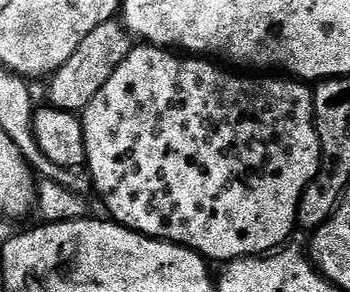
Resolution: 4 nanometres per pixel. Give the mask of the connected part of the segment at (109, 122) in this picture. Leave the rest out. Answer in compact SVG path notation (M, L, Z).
M151 44L133 45L132 51L126 56L126 60L122 60L122 64L118 64L118 72L114 72L114 76L110 76L110 80L106 80L106 85L102 88L102 92L98 92L98 96L94 96L94 100L90 100L90 104L82 112L82 121L84 123L84 139L86 140L86 156L88 157L86 173L92 180L94 194L97 194L104 201L104 206L108 209L107 217L111 221L116 222L119 226L125 226L131 230L136 230L140 234L145 234L147 238L161 238L164 242L176 242L180 246L184 246L187 250L195 250L205 260L211 260L213 263L216 261L220 262L219 264L227 264L233 258L251 258L253 256L264 256L269 252L279 251L287 243L284 241L291 236L292 229L295 231L298 226L296 220L298 204L302 200L306 188L316 179L317 174L320 172L320 141L316 135L316 115L312 113L313 91L303 81L293 80L288 76L264 76L261 77L264 79L259 82L256 78L243 78L240 74L231 74L230 71L223 70L220 66L223 65L217 64L207 57L181 56L179 53L173 52L171 49L163 46L154 46Z

